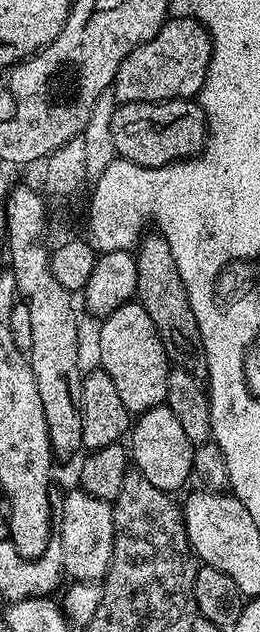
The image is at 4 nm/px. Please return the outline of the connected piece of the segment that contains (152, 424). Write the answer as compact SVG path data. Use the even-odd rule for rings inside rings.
M167 404L156 405L145 413L135 418L130 429L130 461L135 468L139 469L154 487L169 495L175 494L175 489L180 489L187 483L188 477L193 476L192 451L194 446L190 439L186 439L186 431L174 419L174 411L170 411Z

